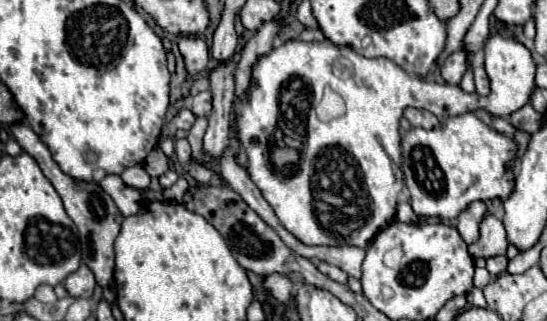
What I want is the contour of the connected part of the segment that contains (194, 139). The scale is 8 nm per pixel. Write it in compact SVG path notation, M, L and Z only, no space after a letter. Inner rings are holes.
M197 117L195 125L191 127L189 135L187 135L187 141L193 149L193 159L199 161L199 163L209 163L207 157L203 157L203 133L207 129L207 119L205 117Z

